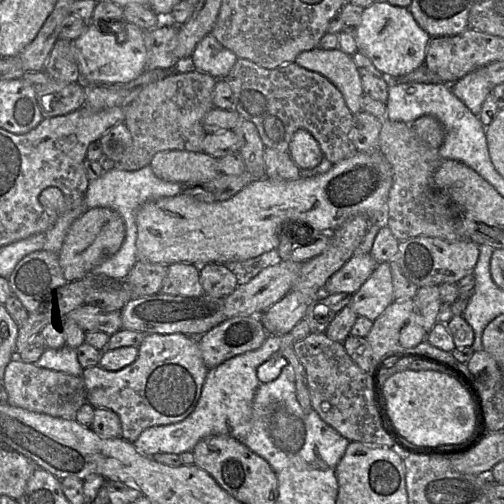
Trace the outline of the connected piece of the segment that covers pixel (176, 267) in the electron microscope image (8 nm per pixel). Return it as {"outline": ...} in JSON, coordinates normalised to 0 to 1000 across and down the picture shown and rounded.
{"outline":[[[375,522],[331,526],[333,540],[317,581],[367,589],[407,583],[397,560],[395,530]]]}

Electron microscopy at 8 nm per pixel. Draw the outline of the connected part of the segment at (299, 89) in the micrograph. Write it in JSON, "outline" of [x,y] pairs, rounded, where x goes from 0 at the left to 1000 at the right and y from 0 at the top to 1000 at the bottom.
{"outline":[[[472,115],[444,155],[462,185],[464,218],[500,242],[528,294],[569,302],[581,266],[593,256],[617,264],[661,327],[708,304],[692,274],[700,226],[665,169],[633,145],[579,123],[530,137]]]}

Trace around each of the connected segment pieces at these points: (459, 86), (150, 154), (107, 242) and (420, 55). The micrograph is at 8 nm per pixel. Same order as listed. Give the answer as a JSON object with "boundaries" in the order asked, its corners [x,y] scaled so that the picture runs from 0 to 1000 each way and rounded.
{"boundaries":[[[[962,131],[925,147],[889,171],[944,230],[950,230],[962,194],[974,187],[980,173],[964,155]]],[[[387,139],[341,145],[319,159],[292,169],[274,190],[250,212],[246,246],[262,270],[262,286],[248,302],[230,331],[248,339],[272,339],[294,329],[312,302],[355,298],[403,302],[403,278],[411,266],[403,236],[425,214],[421,188],[431,157],[423,151]]],[[[206,411],[179,413],[139,448],[115,504],[117,524],[133,560],[161,556],[185,532],[226,506],[248,474],[248,444],[236,423]]],[[[744,2],[722,16],[704,77],[710,103],[732,115],[758,151],[788,157],[841,127],[855,71],[827,48],[812,16]]]]}

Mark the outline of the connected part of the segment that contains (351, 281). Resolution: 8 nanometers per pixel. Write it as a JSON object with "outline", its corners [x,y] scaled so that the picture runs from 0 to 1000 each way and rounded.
{"outline":[[[736,502],[702,504],[669,540],[647,560],[641,581],[649,585],[669,581],[706,581],[740,542],[750,522]]]}

